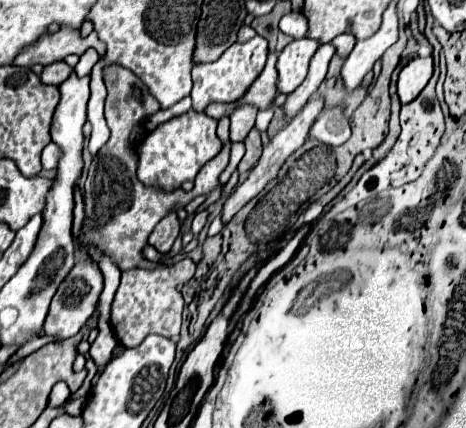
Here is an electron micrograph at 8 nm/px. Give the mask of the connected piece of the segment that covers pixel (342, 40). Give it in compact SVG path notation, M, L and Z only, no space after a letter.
M342 33L332 41L332 45L336 47L336 55L342 57L342 59L346 59L346 55L352 51L354 43L356 43L356 39L350 33Z

